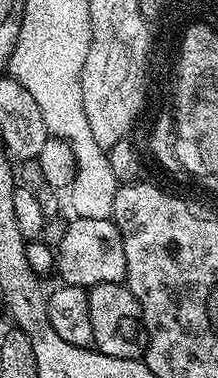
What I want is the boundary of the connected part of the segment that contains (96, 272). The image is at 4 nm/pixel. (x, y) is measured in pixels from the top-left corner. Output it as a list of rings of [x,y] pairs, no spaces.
[[[74,217],[66,226],[64,239],[56,246],[56,273],[65,284],[83,287],[125,282],[124,243],[113,220]]]

